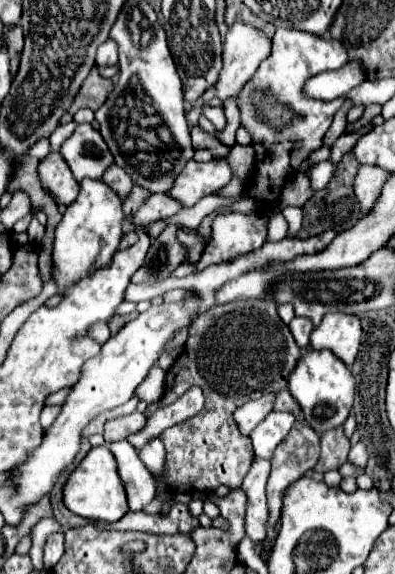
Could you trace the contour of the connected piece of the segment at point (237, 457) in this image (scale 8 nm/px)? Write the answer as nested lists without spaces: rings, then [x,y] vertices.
[[[233,301],[227,305],[213,307],[209,309],[209,313],[203,313],[193,321],[185,349],[173,363],[173,373],[167,373],[167,387],[163,397],[157,403],[147,405],[145,409],[145,415],[149,417],[159,407],[177,401],[193,385],[199,385],[205,393],[205,409],[199,415],[161,433],[161,441],[167,449],[167,477],[171,479],[175,491],[211,493],[217,491],[221,485],[229,489],[241,487],[243,477],[247,475],[253,461],[253,447],[249,437],[243,437],[239,433],[233,421],[233,411],[247,401],[263,397],[265,393],[277,393],[281,389],[287,389],[289,373],[295,369],[299,359],[301,349],[297,347],[289,327],[281,321],[281,317],[277,315],[277,307],[271,301]]]

